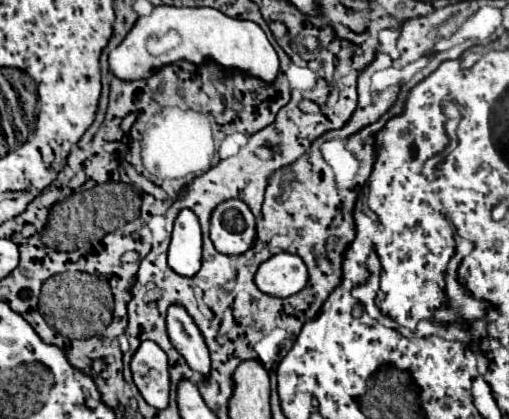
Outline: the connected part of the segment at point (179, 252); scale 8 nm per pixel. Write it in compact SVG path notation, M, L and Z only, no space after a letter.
M181 210L175 220L169 246L169 268L187 278L195 276L201 268L201 226L191 210Z

